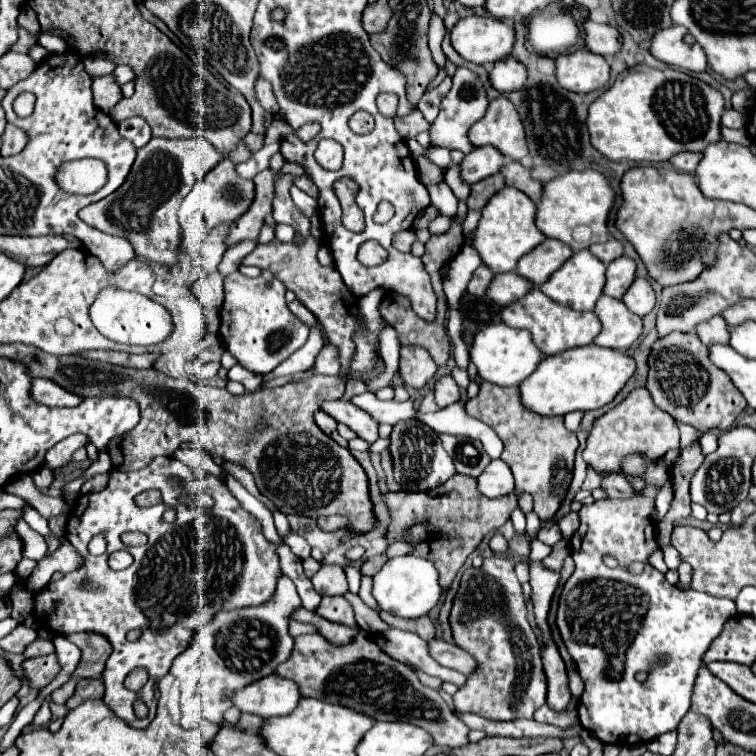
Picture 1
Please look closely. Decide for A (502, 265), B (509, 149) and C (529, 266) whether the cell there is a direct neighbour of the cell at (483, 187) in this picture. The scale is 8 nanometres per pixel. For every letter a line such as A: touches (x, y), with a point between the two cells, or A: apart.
A: touches (492, 196)
B: apart
C: apart

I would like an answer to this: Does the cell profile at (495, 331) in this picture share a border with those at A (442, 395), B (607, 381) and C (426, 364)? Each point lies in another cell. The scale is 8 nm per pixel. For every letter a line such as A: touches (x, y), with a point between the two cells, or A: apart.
A: apart
B: touches (534, 372)
C: apart

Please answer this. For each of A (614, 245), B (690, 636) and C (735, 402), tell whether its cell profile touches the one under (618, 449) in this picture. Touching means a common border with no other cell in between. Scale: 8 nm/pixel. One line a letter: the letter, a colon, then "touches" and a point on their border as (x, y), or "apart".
A: apart
B: touches (643, 458)
C: touches (659, 407)

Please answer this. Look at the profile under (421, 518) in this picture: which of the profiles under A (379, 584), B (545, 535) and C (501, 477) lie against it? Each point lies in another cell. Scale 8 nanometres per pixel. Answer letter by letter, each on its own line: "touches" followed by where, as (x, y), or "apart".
A: touches (433, 564)
B: apart
C: touches (491, 497)

